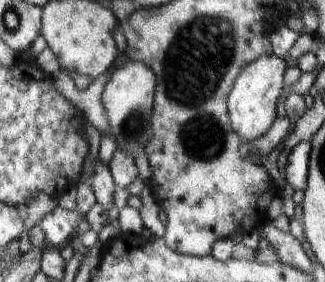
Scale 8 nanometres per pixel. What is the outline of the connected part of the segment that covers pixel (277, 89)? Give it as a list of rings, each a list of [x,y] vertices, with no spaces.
[[[264,55],[248,63],[235,78],[227,96],[227,111],[232,130],[244,141],[260,140],[274,124],[276,103],[283,88],[286,62],[277,55]]]

